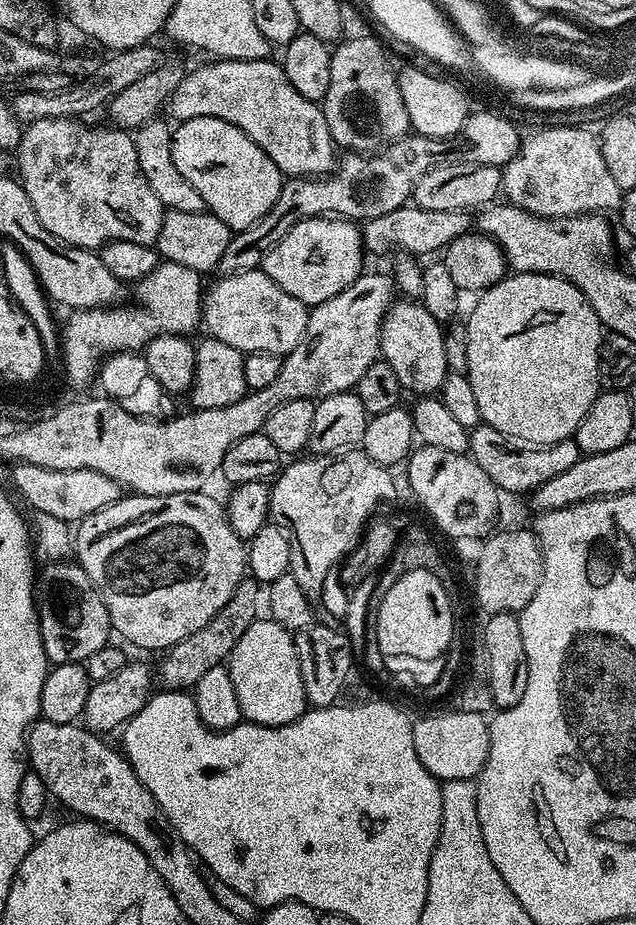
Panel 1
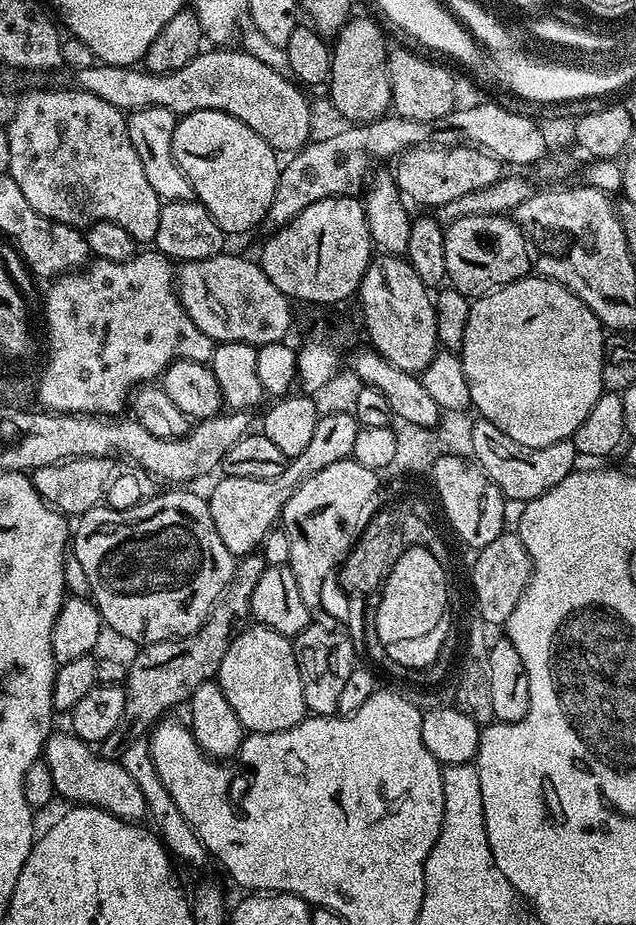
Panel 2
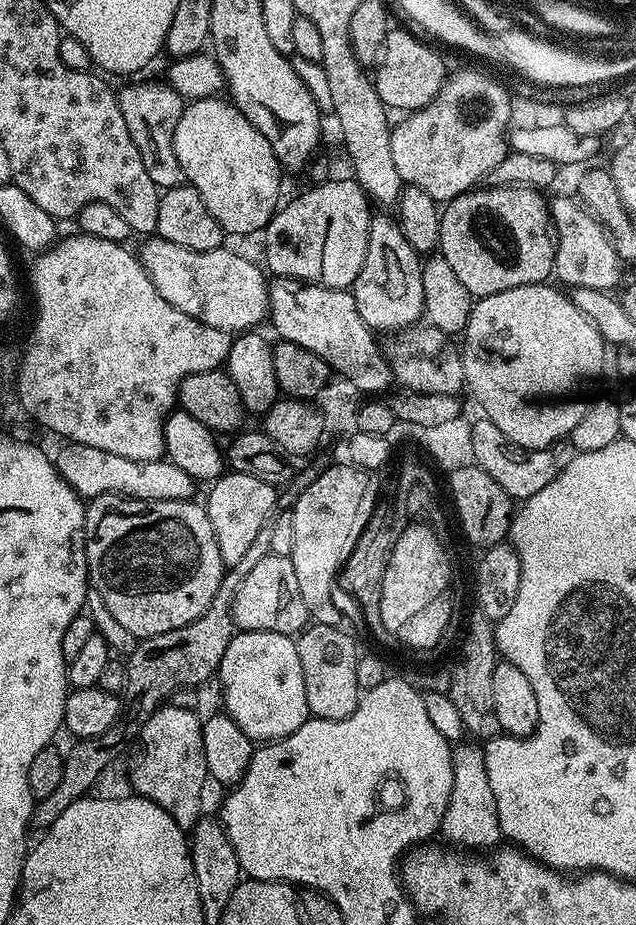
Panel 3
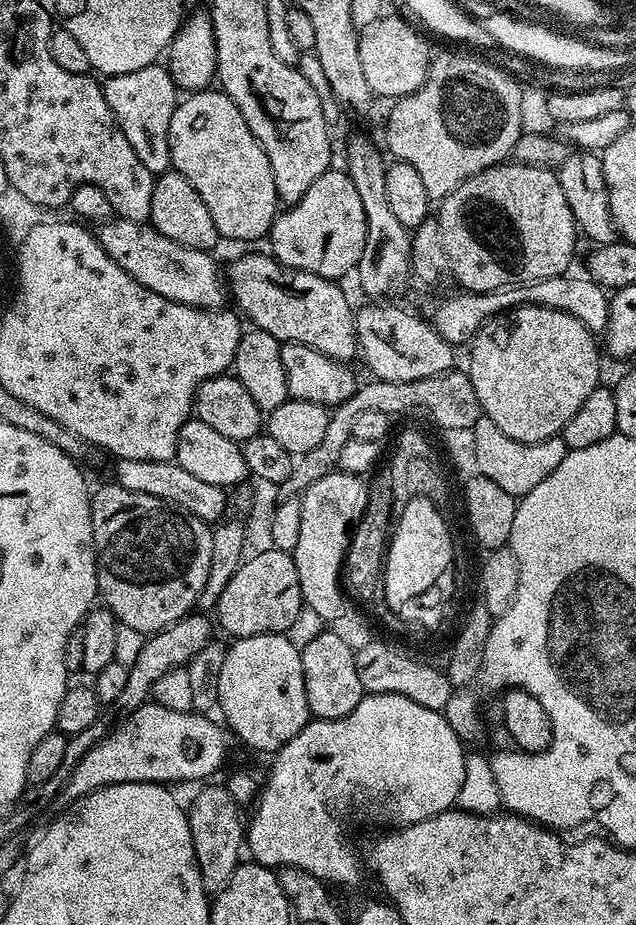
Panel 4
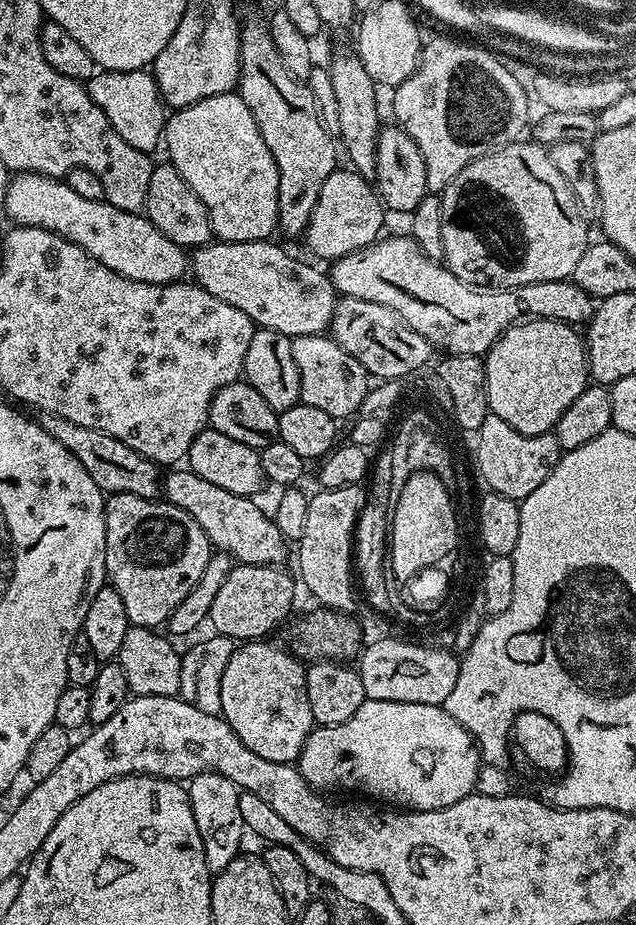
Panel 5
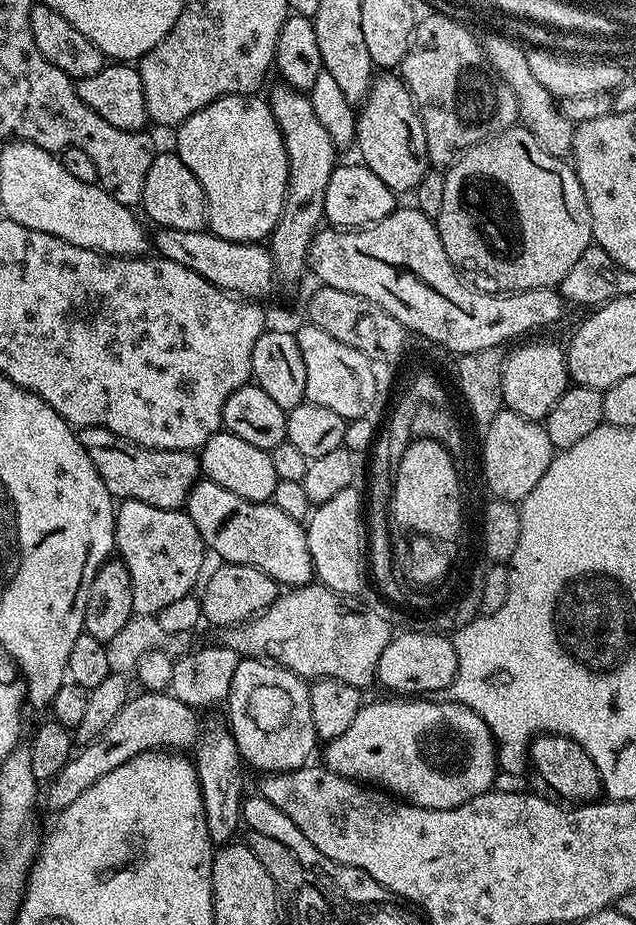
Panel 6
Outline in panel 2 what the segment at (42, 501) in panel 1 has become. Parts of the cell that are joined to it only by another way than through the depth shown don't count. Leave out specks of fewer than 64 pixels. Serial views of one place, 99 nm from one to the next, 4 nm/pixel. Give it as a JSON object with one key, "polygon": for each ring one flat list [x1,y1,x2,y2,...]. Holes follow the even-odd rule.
{"polygon":[[79,456,60,464,33,468,30,475,34,490,38,490,40,497,68,518,79,518,92,508,101,507,105,501,114,508,129,508,158,492,156,477,147,470,110,456]]}

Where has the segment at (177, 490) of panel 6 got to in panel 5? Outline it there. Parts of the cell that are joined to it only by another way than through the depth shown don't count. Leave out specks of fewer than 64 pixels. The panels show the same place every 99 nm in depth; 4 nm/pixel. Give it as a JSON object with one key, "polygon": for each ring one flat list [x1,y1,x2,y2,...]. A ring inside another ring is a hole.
{"polygon":[[40,412,40,425,49,432,55,440,62,442,82,466,86,466,86,474,94,478,94,482,105,494,121,492,122,494,138,494,147,500,155,500,162,492,162,472,152,460,147,460,138,450,130,450,126,442,118,442,110,434,102,430,90,430,86,426,78,426,78,422,70,422,70,418,51,416,49,412]]}

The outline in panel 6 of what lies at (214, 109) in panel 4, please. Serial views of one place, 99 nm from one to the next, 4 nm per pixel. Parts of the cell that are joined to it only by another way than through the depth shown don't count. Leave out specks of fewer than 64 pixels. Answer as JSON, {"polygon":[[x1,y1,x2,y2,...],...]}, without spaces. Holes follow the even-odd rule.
{"polygon":[[263,95,223,96,210,102,202,110,190,114,183,124,175,129,177,156,190,166,194,178,204,191,206,224,215,236,239,244,255,244,269,239,278,226,282,206,288,189,288,155,278,122]]}

